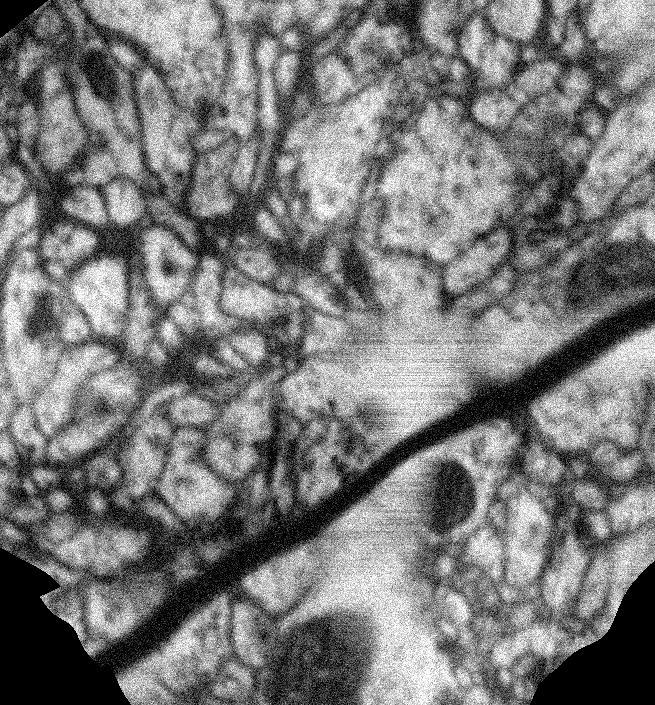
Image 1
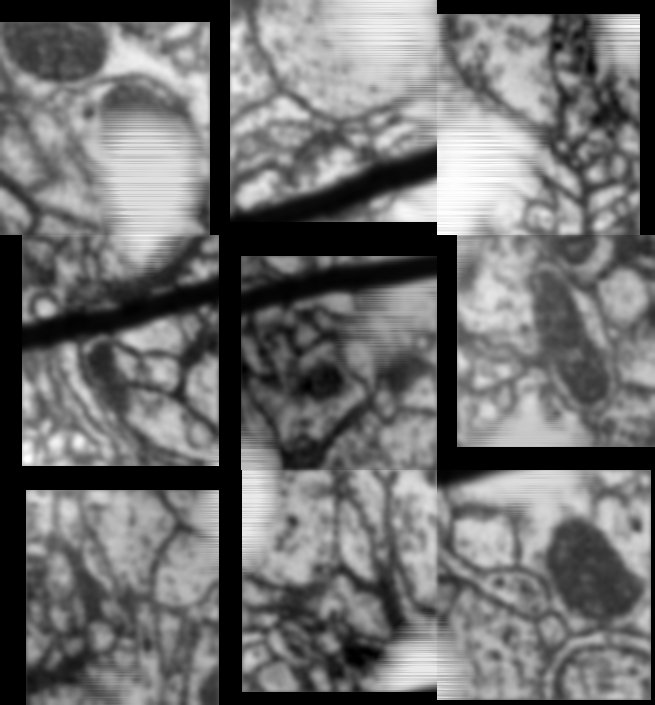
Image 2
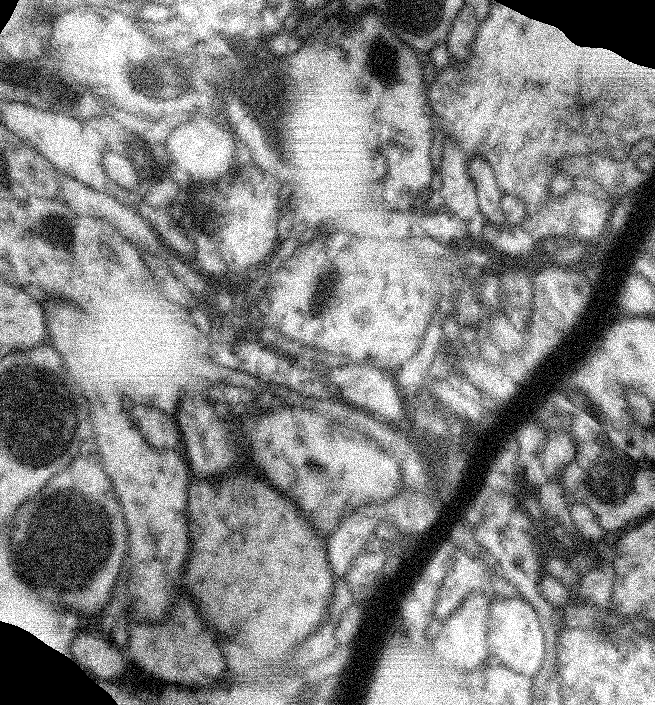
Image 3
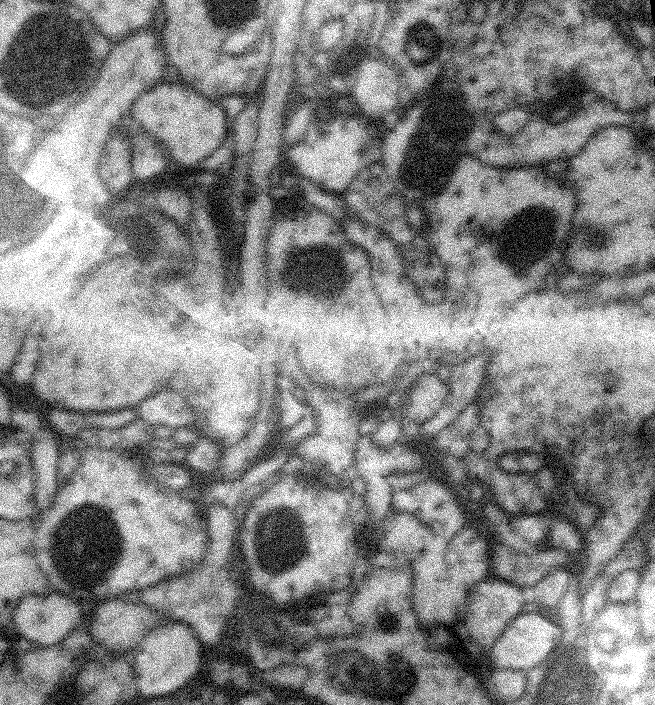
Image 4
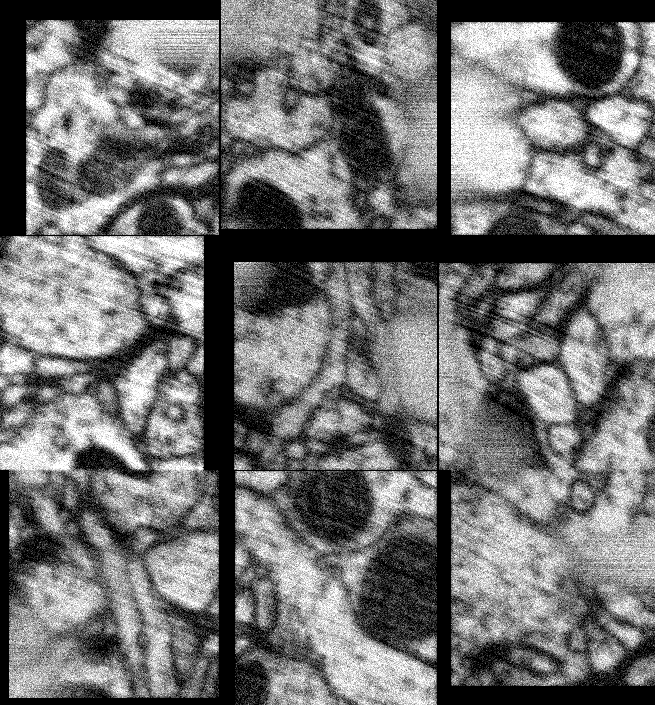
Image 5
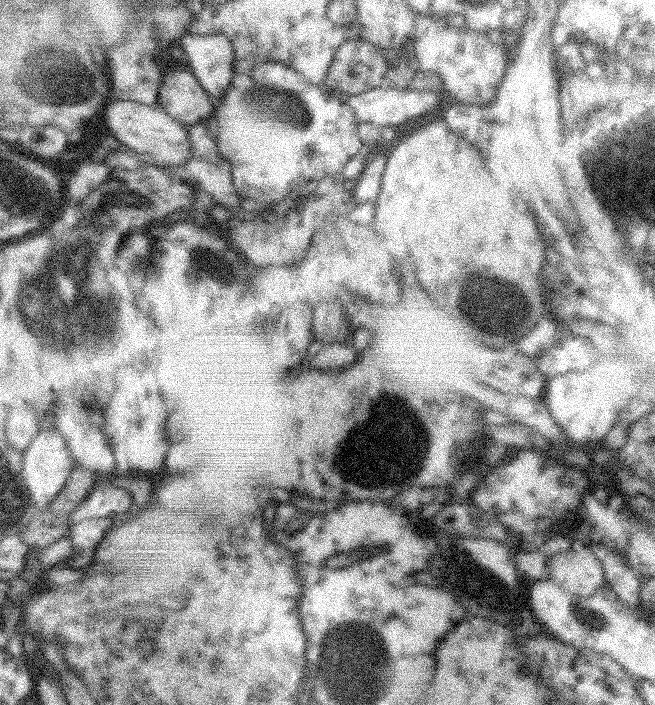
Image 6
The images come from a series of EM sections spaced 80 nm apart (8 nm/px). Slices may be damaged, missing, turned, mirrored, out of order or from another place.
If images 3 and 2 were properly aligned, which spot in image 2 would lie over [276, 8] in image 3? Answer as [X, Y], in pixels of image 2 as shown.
[496, 338]

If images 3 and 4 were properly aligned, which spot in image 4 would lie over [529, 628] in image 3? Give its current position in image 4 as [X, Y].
[177, 670]

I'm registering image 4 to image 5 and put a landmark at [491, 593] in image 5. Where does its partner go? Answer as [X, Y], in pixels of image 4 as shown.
[551, 401]

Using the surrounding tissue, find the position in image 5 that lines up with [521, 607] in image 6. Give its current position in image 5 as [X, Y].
[357, 89]

